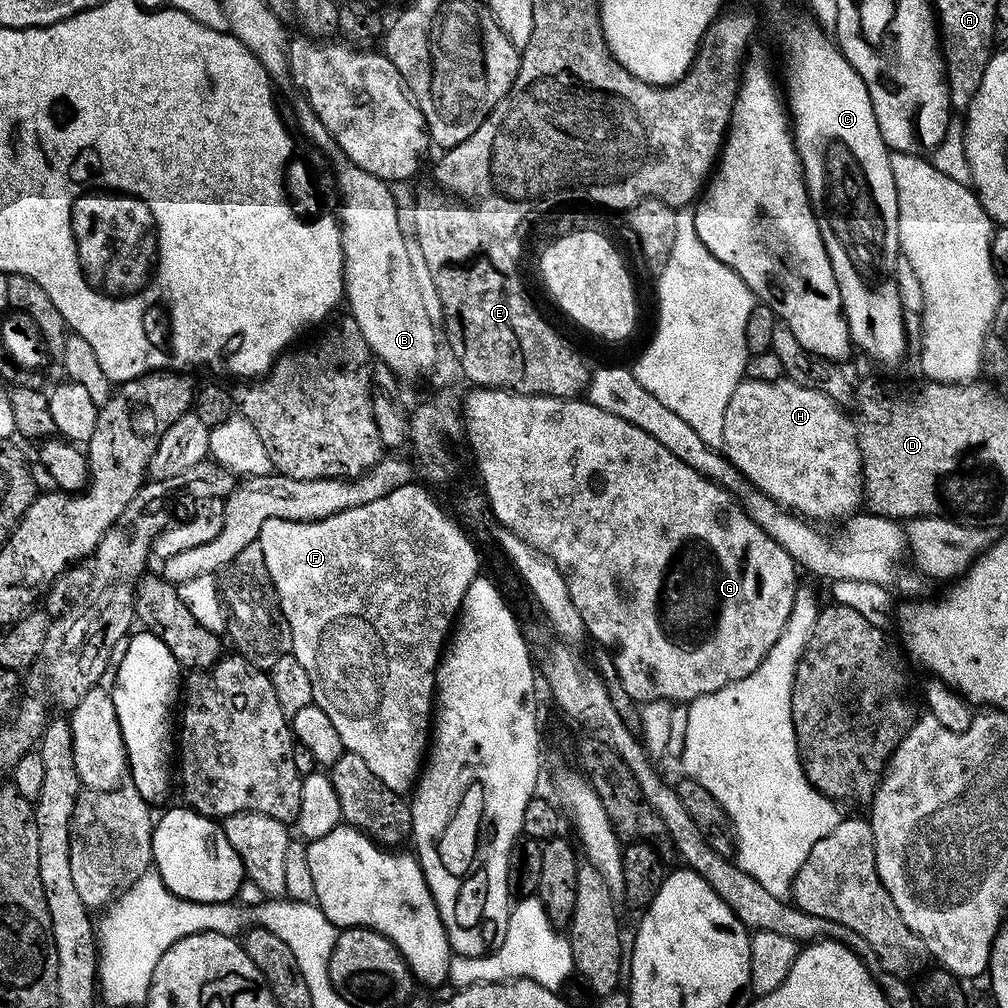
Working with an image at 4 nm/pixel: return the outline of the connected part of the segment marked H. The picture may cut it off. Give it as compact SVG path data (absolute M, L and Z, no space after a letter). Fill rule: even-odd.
M747 378L740 381L740 385L734 390L730 402L726 406L726 426L724 427L724 447L722 452L728 457L730 462L737 467L737 470L744 475L755 489L761 490L765 495L771 496L777 501L781 509L791 510L804 518L814 518L812 516L840 516L847 518L861 507L864 500L864 463L860 457L860 443L856 441L856 426L851 415L848 416L843 407L831 400L826 394L818 390L810 390L806 386L796 384L787 378L775 380L774 382L758 382Z

